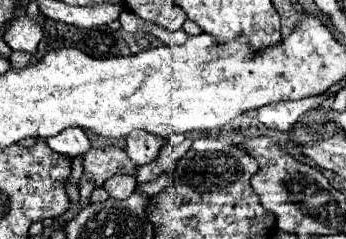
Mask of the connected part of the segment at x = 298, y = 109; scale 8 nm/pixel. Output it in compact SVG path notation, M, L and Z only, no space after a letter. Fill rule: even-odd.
M320 94L316 98L306 98L306 100L298 100L298 102L270 104L270 106L264 106L262 110L258 110L258 120L270 130L282 130L284 132L284 130L290 130L298 122L298 116L320 106L326 98L328 96Z

